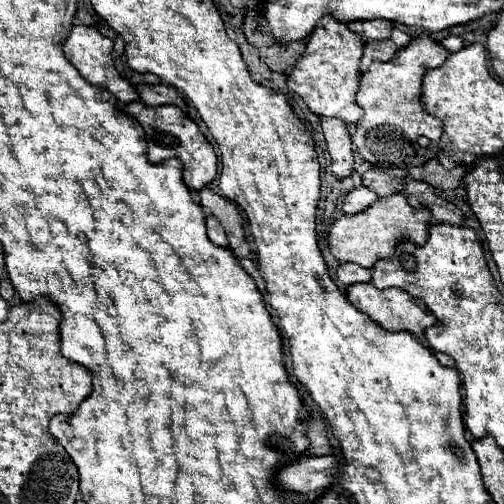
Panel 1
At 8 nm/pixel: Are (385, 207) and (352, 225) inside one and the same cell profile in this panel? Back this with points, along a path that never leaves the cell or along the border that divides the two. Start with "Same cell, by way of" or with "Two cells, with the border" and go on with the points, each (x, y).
Same cell, by way of (369, 220)

